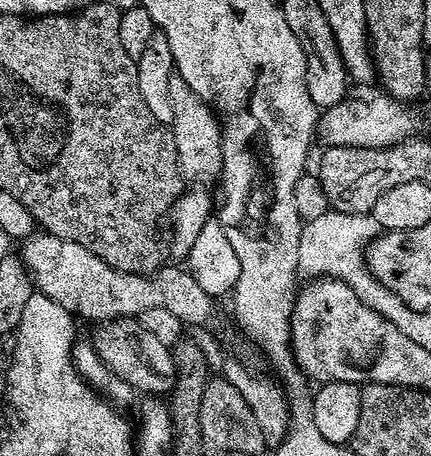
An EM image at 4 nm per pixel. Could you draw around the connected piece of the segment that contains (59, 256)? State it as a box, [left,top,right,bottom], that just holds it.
[22,233,217,329]

